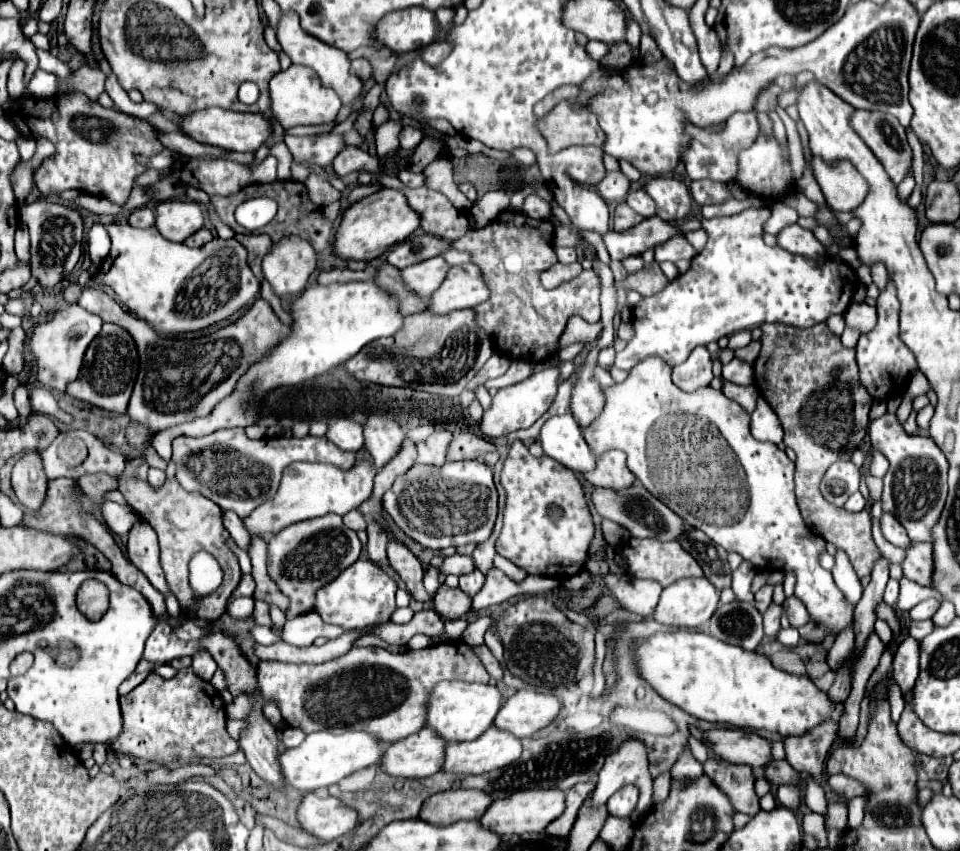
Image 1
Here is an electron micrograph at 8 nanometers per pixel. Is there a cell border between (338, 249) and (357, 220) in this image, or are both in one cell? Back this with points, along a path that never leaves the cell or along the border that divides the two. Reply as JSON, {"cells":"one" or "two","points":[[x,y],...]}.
{"cells":"one","points":[[350,234]]}

